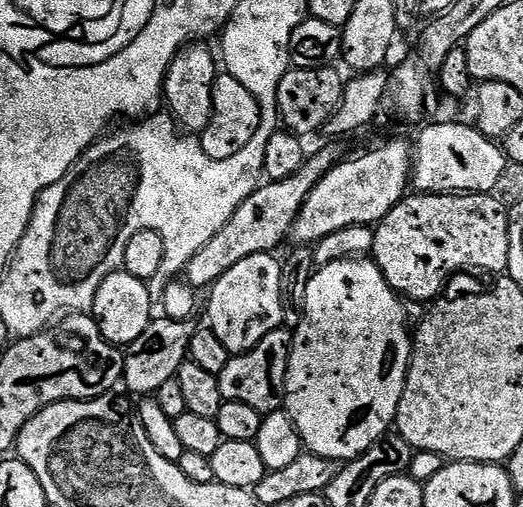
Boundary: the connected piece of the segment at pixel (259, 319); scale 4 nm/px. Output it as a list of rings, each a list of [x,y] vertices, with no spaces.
[[[274,254],[254,255],[245,257],[245,261],[237,261],[229,273],[225,273],[216,283],[209,288],[211,296],[207,299],[207,319],[210,329],[217,333],[217,341],[225,345],[225,349],[231,355],[242,355],[244,351],[253,349],[269,333],[280,330],[283,327],[281,311],[281,273],[283,264],[279,259],[275,260]]]

